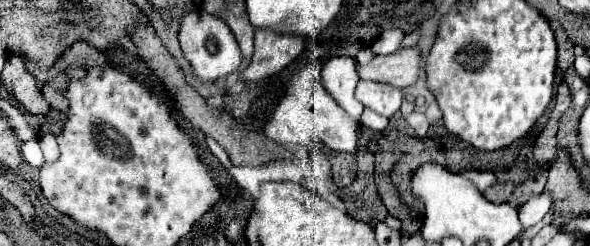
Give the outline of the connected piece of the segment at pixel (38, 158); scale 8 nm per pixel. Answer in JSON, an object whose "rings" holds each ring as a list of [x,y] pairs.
{"rings":[[[21,140],[19,142],[19,152],[23,156],[23,160],[27,164],[31,164],[33,168],[41,168],[43,166],[43,156],[41,156],[41,148],[35,140]]]}

